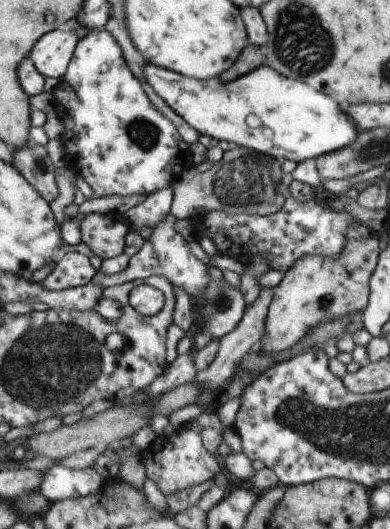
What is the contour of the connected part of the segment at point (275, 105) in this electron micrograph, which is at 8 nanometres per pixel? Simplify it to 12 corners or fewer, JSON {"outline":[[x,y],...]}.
{"outline":[[147,62],[201,135],[281,162],[361,132],[340,103],[267,64],[226,83]]}

